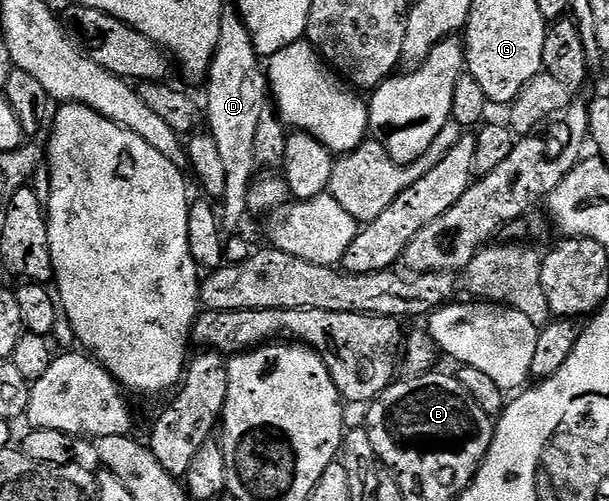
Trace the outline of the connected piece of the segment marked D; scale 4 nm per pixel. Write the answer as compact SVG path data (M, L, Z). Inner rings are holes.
M240 20L229 23L220 33L219 48L209 75L214 78L206 94L209 100L208 128L213 132L212 140L218 144L227 174L228 190L224 200L226 206L220 214L221 229L231 238L246 231L252 221L247 208L247 194L258 170L258 128L267 117L268 102L270 106L267 69L246 23Z

